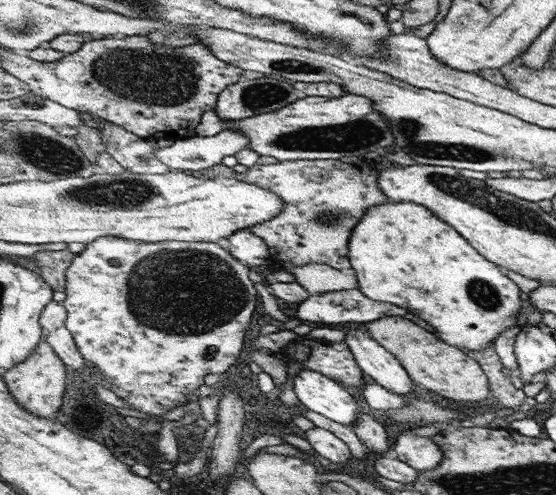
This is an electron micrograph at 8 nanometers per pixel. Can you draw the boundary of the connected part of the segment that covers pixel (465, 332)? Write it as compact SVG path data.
M390 202L387 204L377 204L374 207L370 207L365 215L362 216L362 220L359 223L359 226L355 227L353 230L353 236L355 238L350 239L349 248L351 248L351 264L355 264L355 272L357 272L357 282L359 282L359 290L367 296L367 298L373 298L373 300L379 300L379 302L389 302L389 304L395 304L395 306L399 306L399 308L407 308L411 314L419 314L419 318L423 318L429 326L433 326L433 330L435 331L435 336L437 336L440 340L446 342L446 344L453 345L454 348L461 349L466 348L469 351L481 351L485 350L485 348L490 348L494 346L494 343L497 341L497 338L507 330L514 328L515 326L519 326L519 328L523 328L523 326L518 325L518 318L522 314L522 310L524 309L524 302L521 300L521 290L519 290L519 286L511 278L507 278L505 274L501 274L501 270L499 270L500 266L494 263L494 261L487 260L487 257L484 257L482 253L478 252L474 246L469 246L469 241L466 237L463 237L461 233L458 232L457 229L454 228L453 225L447 224L446 221L443 221L441 217L435 216L433 212L426 205L415 204L415 202Z

